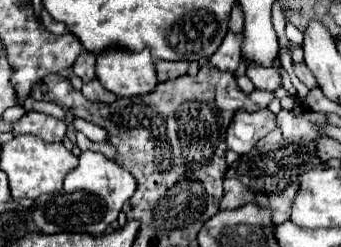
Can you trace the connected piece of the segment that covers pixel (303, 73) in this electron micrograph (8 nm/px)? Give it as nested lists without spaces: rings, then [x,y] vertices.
[[[305,63],[295,65],[295,75],[297,75],[297,77],[299,77],[299,81],[301,81],[301,83],[305,83],[309,89],[315,89],[315,87],[317,87],[315,77],[311,75],[311,71],[307,69],[307,65],[305,65]]]

